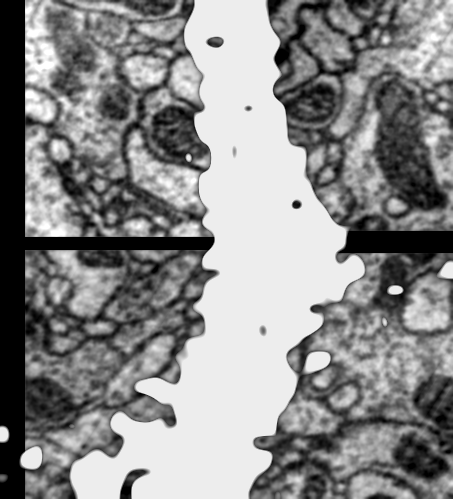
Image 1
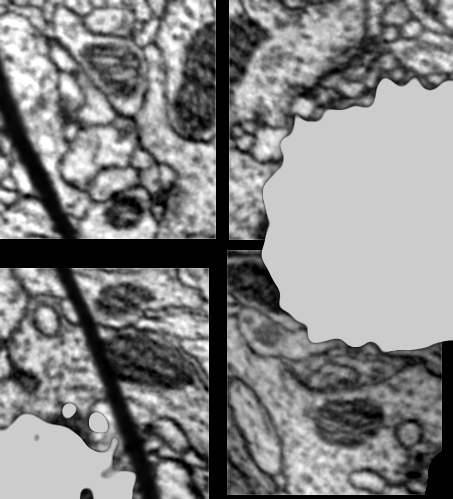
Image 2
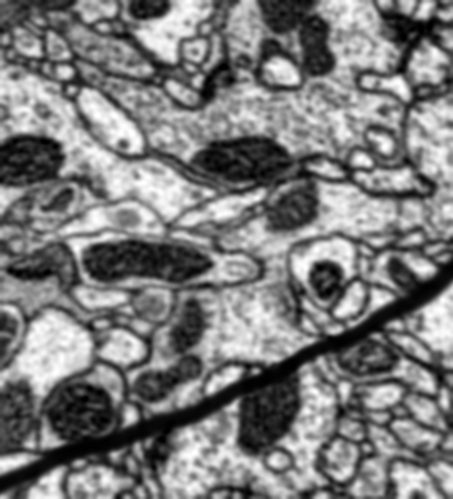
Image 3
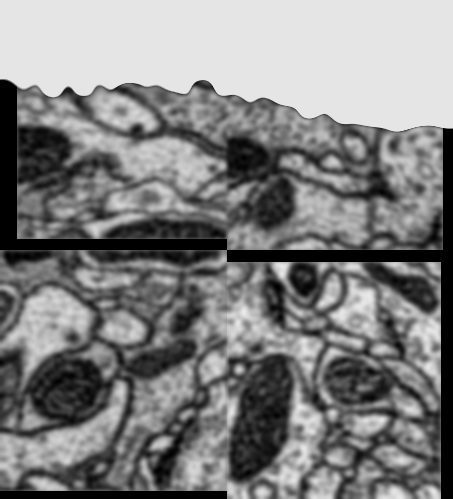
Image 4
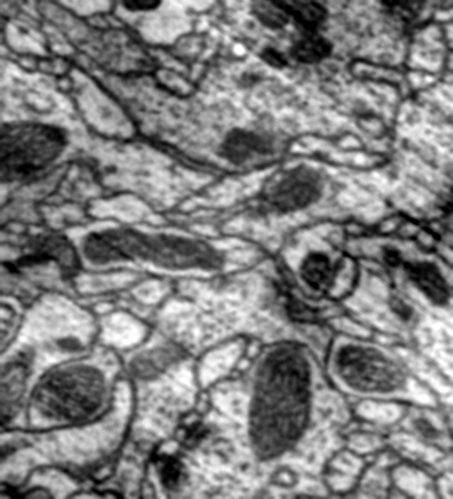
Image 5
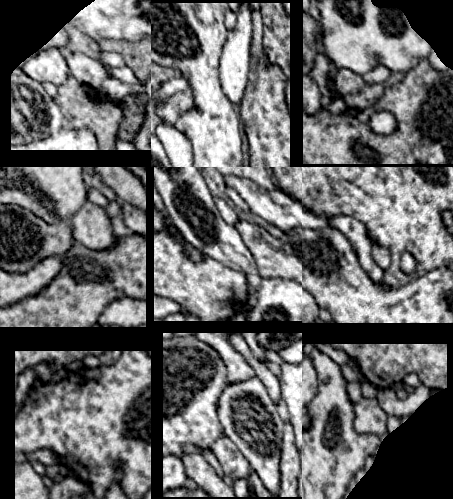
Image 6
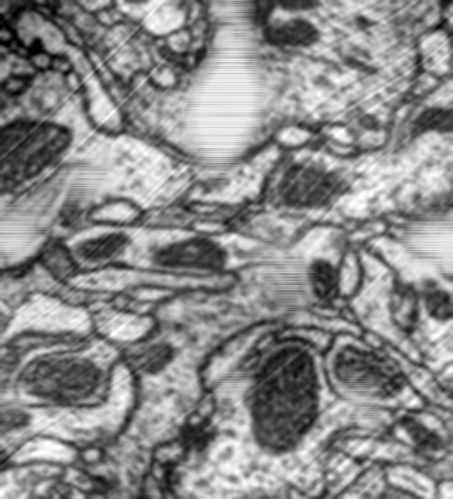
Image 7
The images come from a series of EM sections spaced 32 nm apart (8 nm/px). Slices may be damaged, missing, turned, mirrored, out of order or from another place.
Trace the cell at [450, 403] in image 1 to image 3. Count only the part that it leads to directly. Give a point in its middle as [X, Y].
[251, 134]

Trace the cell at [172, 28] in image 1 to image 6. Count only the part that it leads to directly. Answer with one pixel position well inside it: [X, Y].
[127, 186]

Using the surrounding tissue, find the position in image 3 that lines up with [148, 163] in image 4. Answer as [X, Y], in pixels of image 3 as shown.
[128, 182]

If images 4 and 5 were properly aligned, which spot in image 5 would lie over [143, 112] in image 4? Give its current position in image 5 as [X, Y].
[125, 119]

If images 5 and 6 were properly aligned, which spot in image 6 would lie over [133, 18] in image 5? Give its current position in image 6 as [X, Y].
[330, 21]

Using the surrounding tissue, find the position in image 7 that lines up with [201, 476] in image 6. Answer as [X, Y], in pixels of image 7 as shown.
[370, 452]

